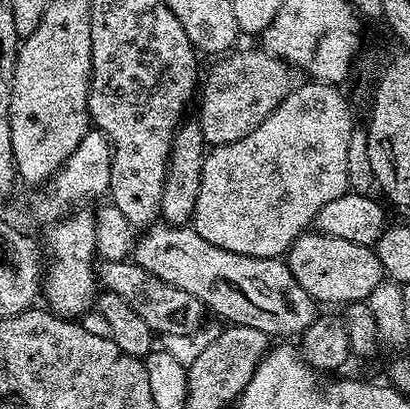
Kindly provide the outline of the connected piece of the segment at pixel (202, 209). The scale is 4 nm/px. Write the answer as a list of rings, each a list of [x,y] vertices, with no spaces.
[[[317,81],[302,83],[300,88],[296,88],[291,95],[283,98],[283,102],[279,102],[276,110],[263,122],[259,122],[259,126],[255,126],[255,130],[251,130],[251,134],[239,138],[237,142],[218,144],[206,155],[203,179],[199,182],[199,190],[203,194],[203,199],[195,202],[191,221],[191,227],[199,234],[199,238],[207,238],[207,242],[211,242],[211,246],[219,246],[231,254],[243,254],[259,259],[281,258],[288,253],[289,247],[293,245],[298,236],[314,223],[321,208],[348,191],[347,155],[355,123],[351,120],[349,104],[341,91],[343,90],[338,85]]]

